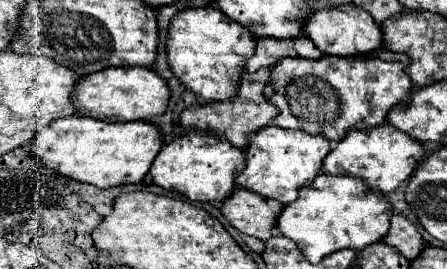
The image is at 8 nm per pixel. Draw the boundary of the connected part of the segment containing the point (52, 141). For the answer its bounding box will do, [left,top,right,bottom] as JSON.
[34,117,162,189]

